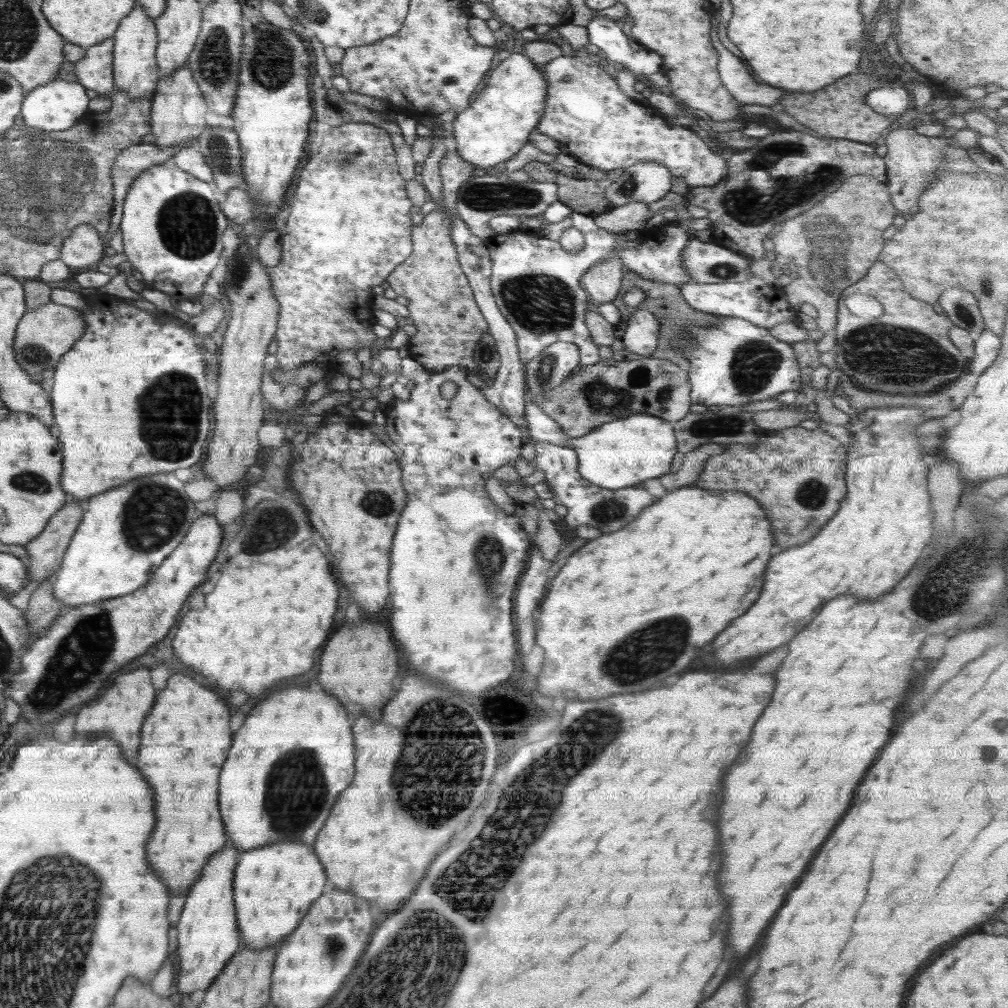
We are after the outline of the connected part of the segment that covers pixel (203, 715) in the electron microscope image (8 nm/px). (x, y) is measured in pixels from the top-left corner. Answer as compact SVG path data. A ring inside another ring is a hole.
M172 676L166 690L160 694L160 702L156 702L152 714L148 714L148 722L144 722L144 746L139 746L140 758L136 766L140 766L144 778L152 782L152 790L156 790L156 814L160 814L156 834L152 834L152 842L148 842L148 858L152 858L152 870L160 874L160 880L172 896L186 897L212 854L220 852L228 841L218 809L218 774L232 744L228 718L230 714L224 700L220 700L212 689L186 676Z

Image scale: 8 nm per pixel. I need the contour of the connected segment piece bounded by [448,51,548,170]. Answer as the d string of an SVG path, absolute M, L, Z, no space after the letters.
M508 51L504 55L504 60L490 74L486 87L475 95L476 99L469 104L467 109L457 114L456 118L452 120L452 126L448 126L453 130L456 150L460 154L460 158L470 162L475 168L482 168L482 170L512 158L522 146L528 143L528 136L540 122L545 111L547 88L548 84L544 74L536 68L536 64L532 64L528 60L528 56L524 52Z

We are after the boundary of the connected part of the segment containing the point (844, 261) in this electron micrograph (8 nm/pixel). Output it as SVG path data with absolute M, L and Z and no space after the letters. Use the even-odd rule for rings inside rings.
M858 174L847 178L833 194L826 196L810 212L783 224L782 232L776 235L780 238L773 237L776 255L786 258L782 265L799 273L799 277L784 287L787 301L797 309L804 306L804 303L812 304L818 313L818 317L815 318L816 330L807 330L807 340L816 343L824 335L833 332L837 324L837 310L843 290L858 282L878 261L880 250L884 248L886 240L882 234L890 228L898 213L899 211L891 204L886 182L880 182L878 178L866 174Z

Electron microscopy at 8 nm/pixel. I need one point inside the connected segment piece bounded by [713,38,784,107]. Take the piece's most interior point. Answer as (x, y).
(735, 79)

